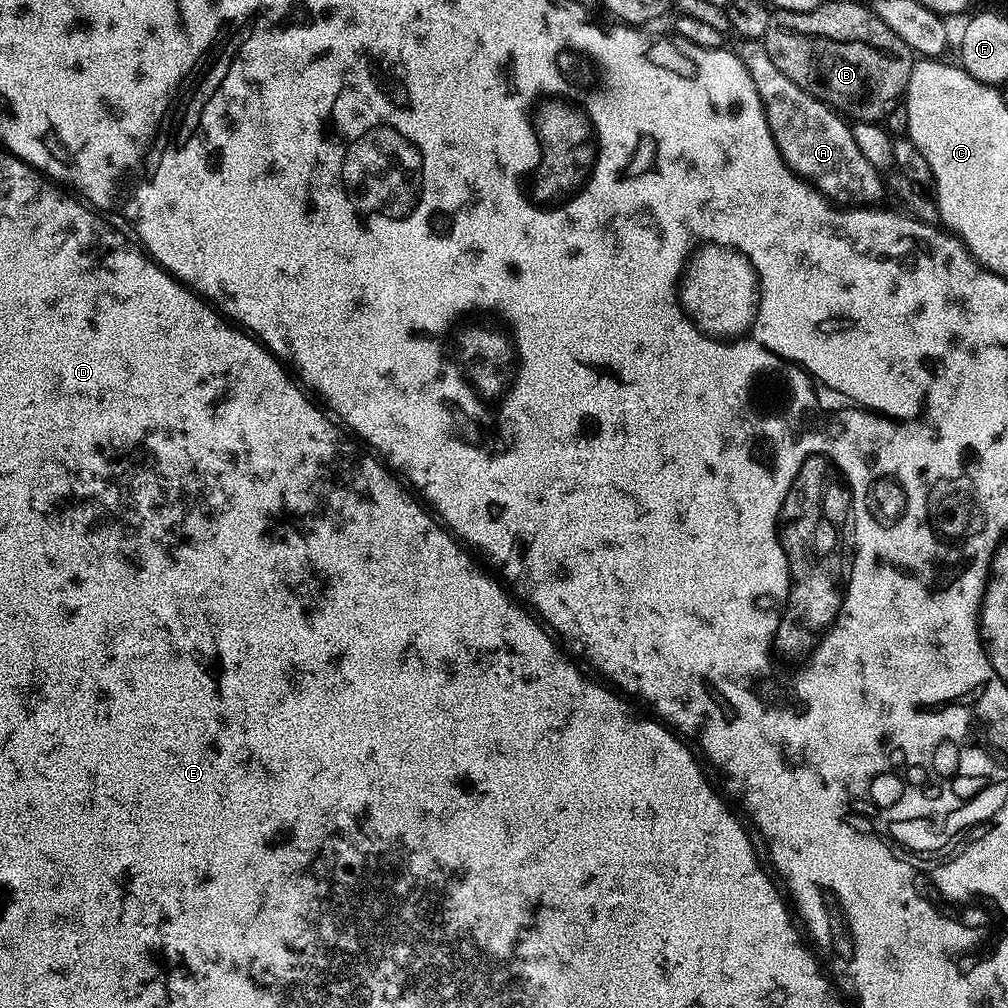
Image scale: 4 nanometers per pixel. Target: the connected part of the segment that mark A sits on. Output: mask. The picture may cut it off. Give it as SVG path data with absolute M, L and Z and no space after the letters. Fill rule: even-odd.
M744 40L742 46L744 49L739 49L738 55L741 60L743 60L746 70L750 74L750 78L754 78L754 88L758 90L758 94L762 98L762 106L764 107L764 113L766 114L766 120L770 126L770 132L774 138L774 142L778 146L778 150L782 154L782 158L787 162L787 164L792 167L793 172L797 172L804 180L807 180L808 183L814 185L820 193L829 200L835 202L840 206L872 206L877 203L876 200L880 195L884 196L885 181L882 179L881 173L876 167L873 166L870 162L866 162L866 158L862 155L862 150L858 150L858 142L854 142L854 134L852 133L851 127L845 122L845 119L838 115L829 105L825 104L823 100L820 100L817 96L812 96L806 90L802 90L794 82L790 82L790 78L786 78L786 74L782 74L782 70L778 70L778 66L774 66L774 62L770 62L768 57L768 52L764 48L763 43L760 40Z

